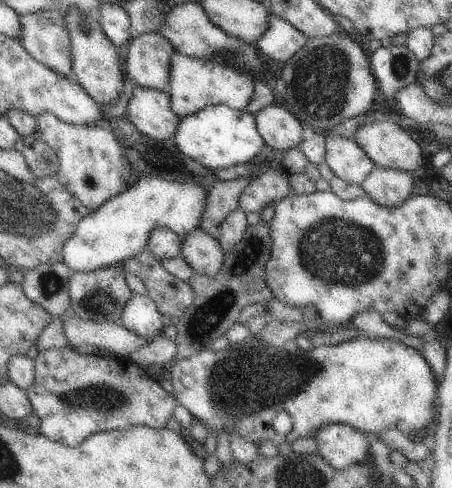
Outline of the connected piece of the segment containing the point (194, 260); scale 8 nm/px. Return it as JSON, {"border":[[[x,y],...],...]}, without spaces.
{"border":[[[198,227],[181,242],[180,257],[194,273],[212,276],[224,260],[224,249],[217,238]]]}

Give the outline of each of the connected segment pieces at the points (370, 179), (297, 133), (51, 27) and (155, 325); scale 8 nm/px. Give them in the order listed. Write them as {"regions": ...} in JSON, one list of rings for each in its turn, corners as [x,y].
{"regions":[[[[376,167],[360,185],[376,204],[386,208],[399,207],[411,196],[414,182],[403,170]]],[[[280,100],[257,112],[255,121],[265,144],[277,153],[298,147],[307,132]]],[[[38,11],[20,17],[19,40],[32,58],[60,74],[71,75],[71,40],[61,14]]],[[[133,294],[124,307],[120,321],[128,330],[150,338],[163,334],[163,327],[167,323],[149,294]]]]}

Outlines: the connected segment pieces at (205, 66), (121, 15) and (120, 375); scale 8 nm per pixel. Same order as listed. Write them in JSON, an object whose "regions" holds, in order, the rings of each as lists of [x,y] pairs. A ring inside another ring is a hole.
{"regions":[[[[178,51],[170,57],[169,90],[171,109],[181,119],[207,106],[226,105],[244,111],[252,100],[256,78],[252,69],[241,69],[224,55],[194,58]]],[[[102,1],[97,12],[104,34],[116,45],[121,46],[131,36],[131,18],[119,4]]],[[[70,346],[48,347],[36,355],[34,362],[35,381],[27,390],[27,397],[33,406],[33,411],[40,419],[40,432],[46,438],[64,442],[68,446],[78,446],[78,442],[84,442],[90,434],[102,430],[126,430],[136,425],[146,425],[155,429],[164,428],[178,405],[177,400],[170,396],[160,383],[151,379],[145,369],[129,358],[81,355]]]]}

